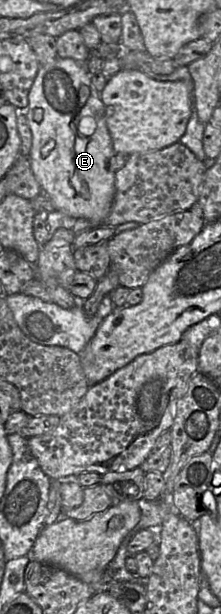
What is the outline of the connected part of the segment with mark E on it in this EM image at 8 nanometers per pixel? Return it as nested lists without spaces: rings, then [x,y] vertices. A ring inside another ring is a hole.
[[[57,57],[53,62],[40,66],[28,94],[28,106],[19,111],[25,112],[32,133],[29,154],[31,170],[55,210],[75,218],[103,222],[111,210],[115,195],[115,172],[110,165],[115,151],[106,124],[107,106],[91,83],[90,73],[84,64]]]

